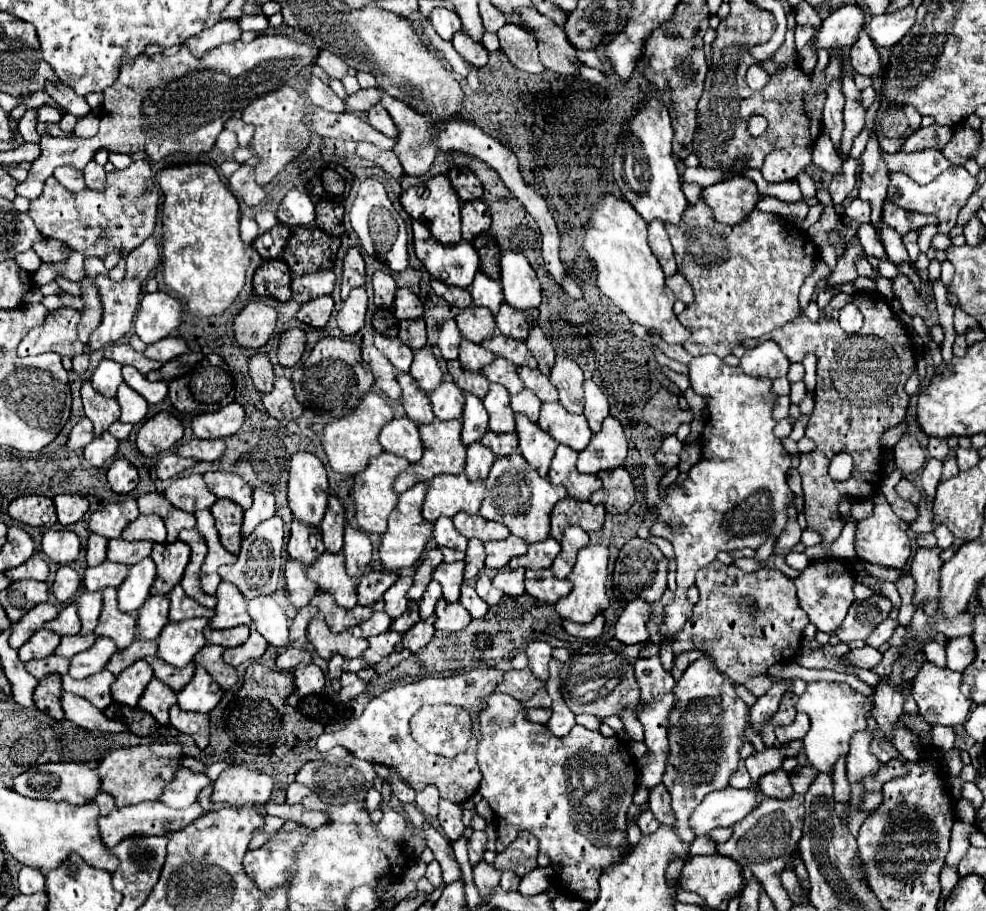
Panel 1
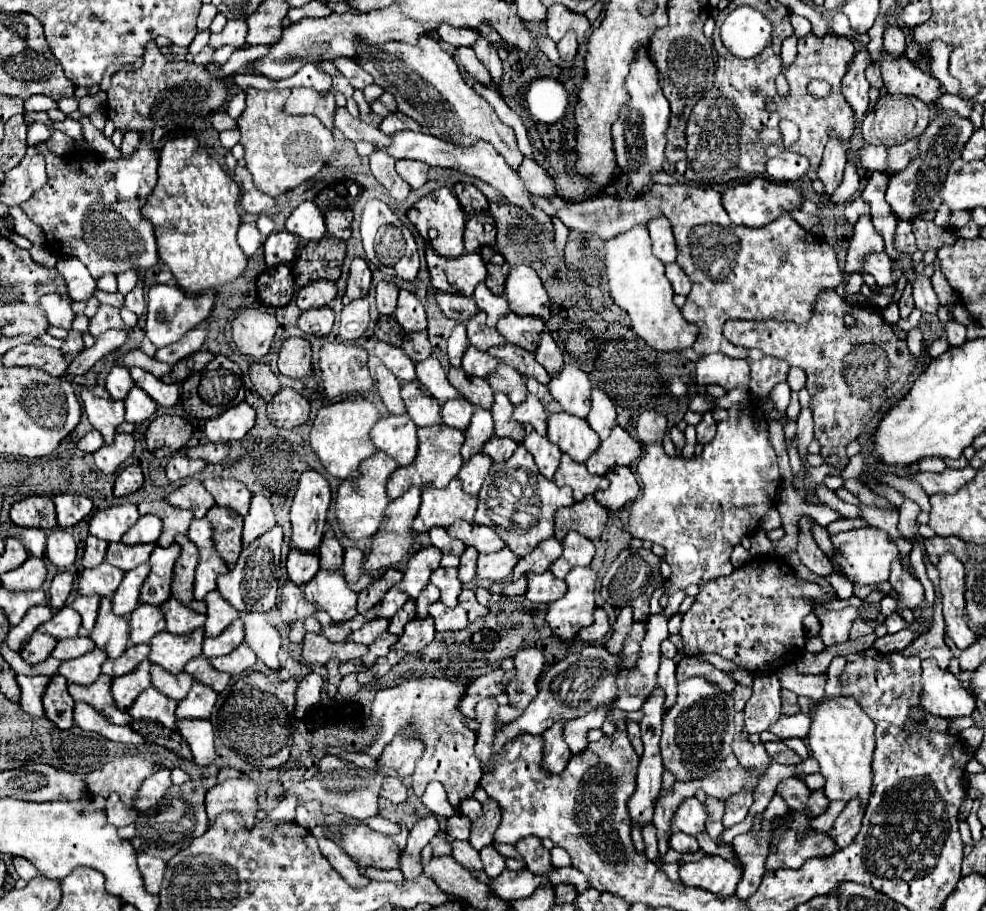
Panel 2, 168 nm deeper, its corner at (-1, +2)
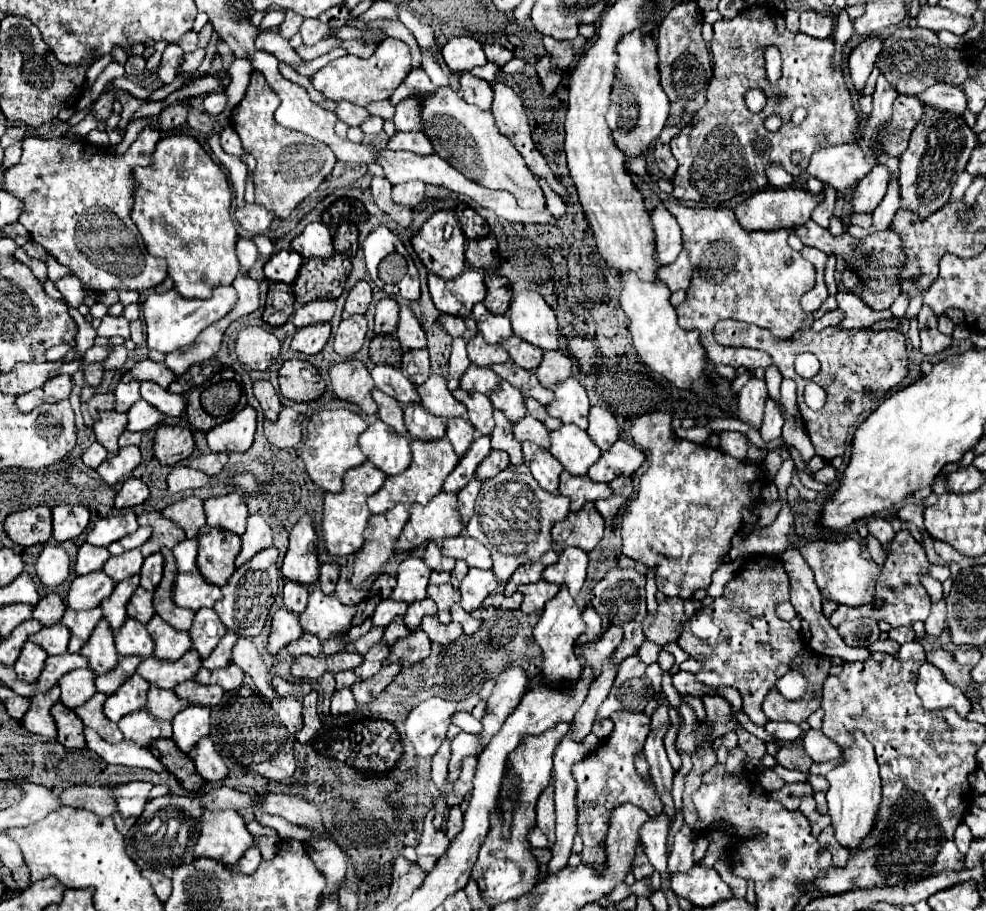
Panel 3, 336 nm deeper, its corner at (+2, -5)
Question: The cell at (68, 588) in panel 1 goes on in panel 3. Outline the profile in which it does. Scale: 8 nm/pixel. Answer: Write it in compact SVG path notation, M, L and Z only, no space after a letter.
M49 593L43 599L39 599L39 603L35 605L33 617L37 621L41 621L45 627L51 627L51 625L61 621L63 611L65 611L65 603L63 603L61 595L59 593Z

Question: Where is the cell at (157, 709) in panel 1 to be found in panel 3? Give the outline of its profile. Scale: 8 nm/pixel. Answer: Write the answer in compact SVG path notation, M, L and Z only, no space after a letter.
M139 709L127 717L121 717L119 729L123 731L125 739L133 739L141 747L149 747L153 739L171 737L171 721L155 721L147 709Z

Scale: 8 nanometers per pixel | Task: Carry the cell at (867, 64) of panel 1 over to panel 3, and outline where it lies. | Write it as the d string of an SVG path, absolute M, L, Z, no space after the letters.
M937 83L931 89L925 89L917 97L923 105L931 105L933 109L943 109L951 113L963 113L967 109L967 99L961 87L951 87L947 83Z

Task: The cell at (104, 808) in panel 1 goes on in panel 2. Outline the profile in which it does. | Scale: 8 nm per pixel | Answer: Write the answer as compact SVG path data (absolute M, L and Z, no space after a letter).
M112 794L106 800L106 816L108 816L108 822L114 824L114 826L118 826L118 828L132 824L138 818L138 814L140 814L138 810L132 810L126 804L122 804L116 794Z

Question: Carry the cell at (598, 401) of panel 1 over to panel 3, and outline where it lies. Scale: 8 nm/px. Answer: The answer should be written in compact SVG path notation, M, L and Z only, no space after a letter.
M593 405L591 411L589 411L587 433L599 445L601 451L607 451L619 439L619 427L617 427L615 417L599 405Z

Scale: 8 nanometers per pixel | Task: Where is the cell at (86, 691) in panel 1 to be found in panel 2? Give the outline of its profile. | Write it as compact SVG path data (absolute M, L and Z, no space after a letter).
M100 676L92 686L74 686L70 684L68 686L68 692L70 696L76 700L76 702L86 702L90 704L96 712L100 712L108 722L112 724L120 724L120 726L126 726L132 722L130 714L128 712L120 712L112 700L112 692L110 692L110 684L112 680L108 676Z

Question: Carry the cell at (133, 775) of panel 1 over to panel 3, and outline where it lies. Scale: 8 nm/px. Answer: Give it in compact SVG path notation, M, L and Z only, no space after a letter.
M75 785L65 789L59 797L63 805L83 807L99 813L101 817L107 817L115 811L115 801L111 801L111 789L115 789L115 785Z

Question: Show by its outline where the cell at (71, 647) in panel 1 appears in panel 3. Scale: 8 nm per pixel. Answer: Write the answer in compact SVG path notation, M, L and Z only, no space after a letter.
M61 653L61 655L51 655L45 661L45 667L39 677L39 691L47 691L53 685L57 685L59 677L63 677L71 669L87 667L87 659L79 653Z

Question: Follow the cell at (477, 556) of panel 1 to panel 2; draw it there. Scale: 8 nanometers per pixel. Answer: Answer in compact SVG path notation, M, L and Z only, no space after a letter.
M466 548L466 552L460 556L460 566L458 566L458 578L460 578L460 582L474 580L476 558L478 558L478 552L474 548Z

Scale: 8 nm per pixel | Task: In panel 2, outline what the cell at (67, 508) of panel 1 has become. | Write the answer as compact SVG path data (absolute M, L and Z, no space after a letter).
M58 494L54 496L54 504L60 528L70 528L78 524L92 510L92 502L86 496L76 496L76 494Z

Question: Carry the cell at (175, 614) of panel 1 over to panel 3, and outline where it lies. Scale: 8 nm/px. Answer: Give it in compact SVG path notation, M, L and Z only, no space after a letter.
M153 615L153 619L147 623L147 629L155 641L153 655L159 659L175 661L191 649L191 635L187 631L173 629L159 615Z

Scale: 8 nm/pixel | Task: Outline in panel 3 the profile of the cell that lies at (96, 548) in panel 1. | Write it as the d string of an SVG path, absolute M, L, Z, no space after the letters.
M83 543L77 553L75 561L75 573L77 575L87 575L91 571L97 571L105 565L105 561L111 557L111 553L105 547L93 547L89 543Z

